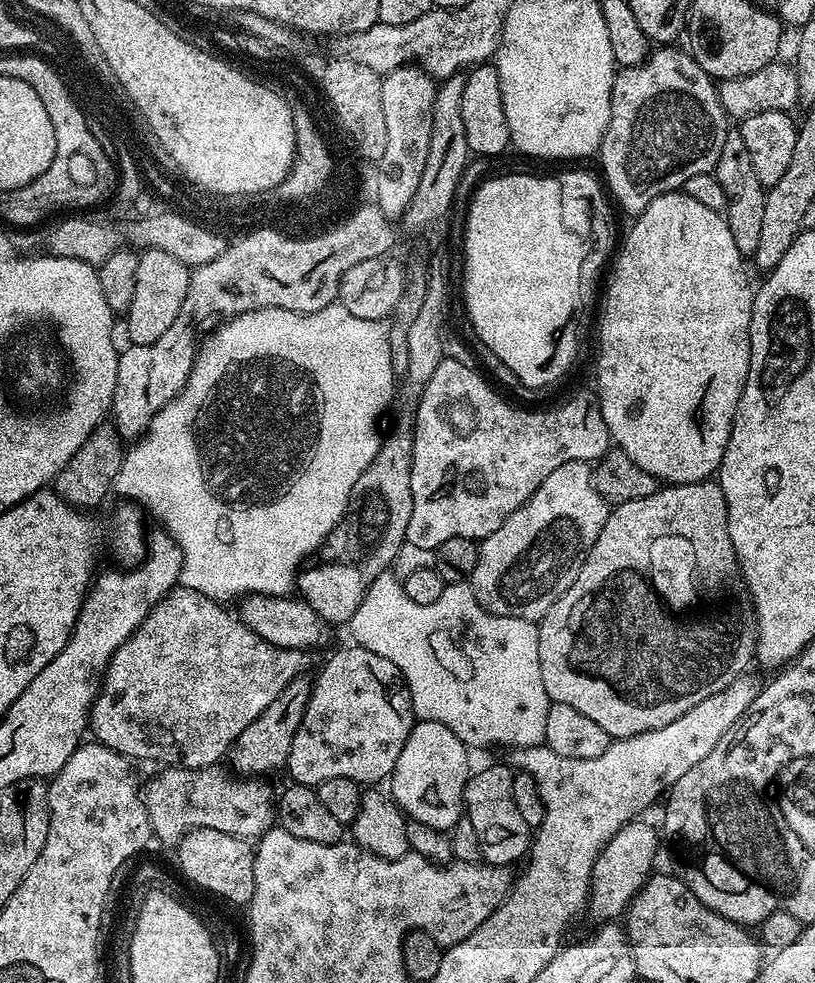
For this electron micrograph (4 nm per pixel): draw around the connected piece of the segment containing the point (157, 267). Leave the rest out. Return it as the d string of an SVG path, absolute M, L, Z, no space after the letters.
M149 248L141 251L139 257L138 278L134 278L134 298L126 313L127 339L134 344L149 344L158 342L158 338L162 338L162 334L166 334L166 330L170 330L170 326L180 317L190 268L161 249Z

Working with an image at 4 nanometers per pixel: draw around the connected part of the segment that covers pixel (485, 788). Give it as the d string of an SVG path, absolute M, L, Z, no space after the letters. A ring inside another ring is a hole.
M492 764L469 775L468 783L464 785L464 806L478 836L483 863L512 866L515 860L523 861L530 851L530 829L526 822L522 822L518 806L514 806L513 769L501 764Z

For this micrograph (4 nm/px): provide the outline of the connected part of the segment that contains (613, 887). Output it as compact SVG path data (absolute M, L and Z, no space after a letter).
M633 818L629 824L622 826L622 830L618 830L618 834L614 834L614 838L610 838L594 862L586 905L587 915L592 915L596 922L612 922L623 917L630 901L638 895L649 876L653 875L657 867L655 864L656 832L644 818Z

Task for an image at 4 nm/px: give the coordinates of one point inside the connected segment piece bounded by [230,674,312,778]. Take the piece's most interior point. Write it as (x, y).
(264, 746)

